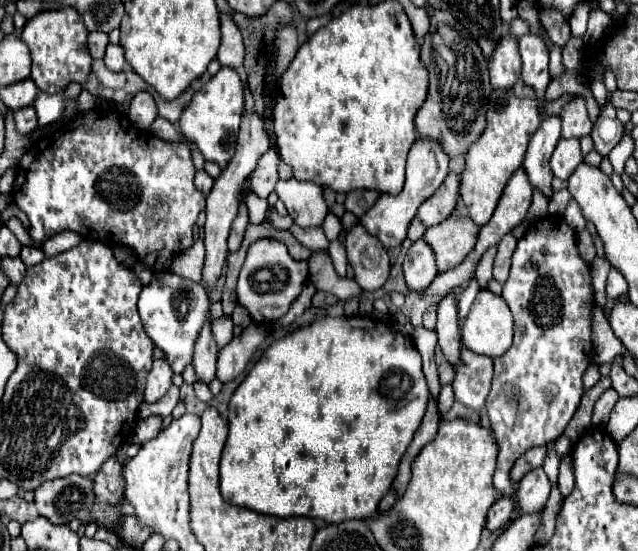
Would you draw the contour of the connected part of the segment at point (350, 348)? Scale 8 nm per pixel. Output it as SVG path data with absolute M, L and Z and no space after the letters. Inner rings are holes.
M323 318L317 322L311 322L285 338L275 340L265 354L259 358L259 362L249 370L247 378L239 384L239 388L233 392L229 402L229 438L225 442L225 450L221 456L221 494L229 504L237 504L261 514L273 514L281 518L289 516L311 516L321 518L329 524L339 524L349 518L369 518L377 512L379 500L389 492L395 474L397 464L407 450L407 446L413 440L413 434L417 432L421 418L425 414L429 388L425 382L425 374L421 368L421 356L415 348L415 342L411 336L405 336L397 332L391 326L381 324L377 328L377 322L363 322L355 324L351 318Z

